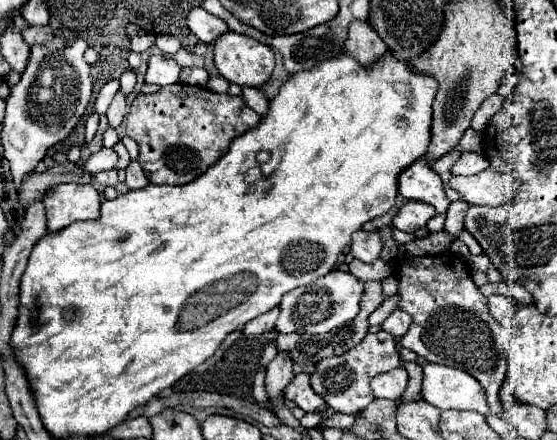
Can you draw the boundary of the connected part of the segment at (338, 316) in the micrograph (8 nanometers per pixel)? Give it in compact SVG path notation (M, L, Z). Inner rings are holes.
M333 270L321 278L317 278L313 284L299 286L291 292L287 292L279 302L279 318L275 322L275 330L279 334L325 334L333 330L335 326L345 324L347 320L353 320L359 312L359 302L363 296L363 282L359 282L355 276L343 270Z

